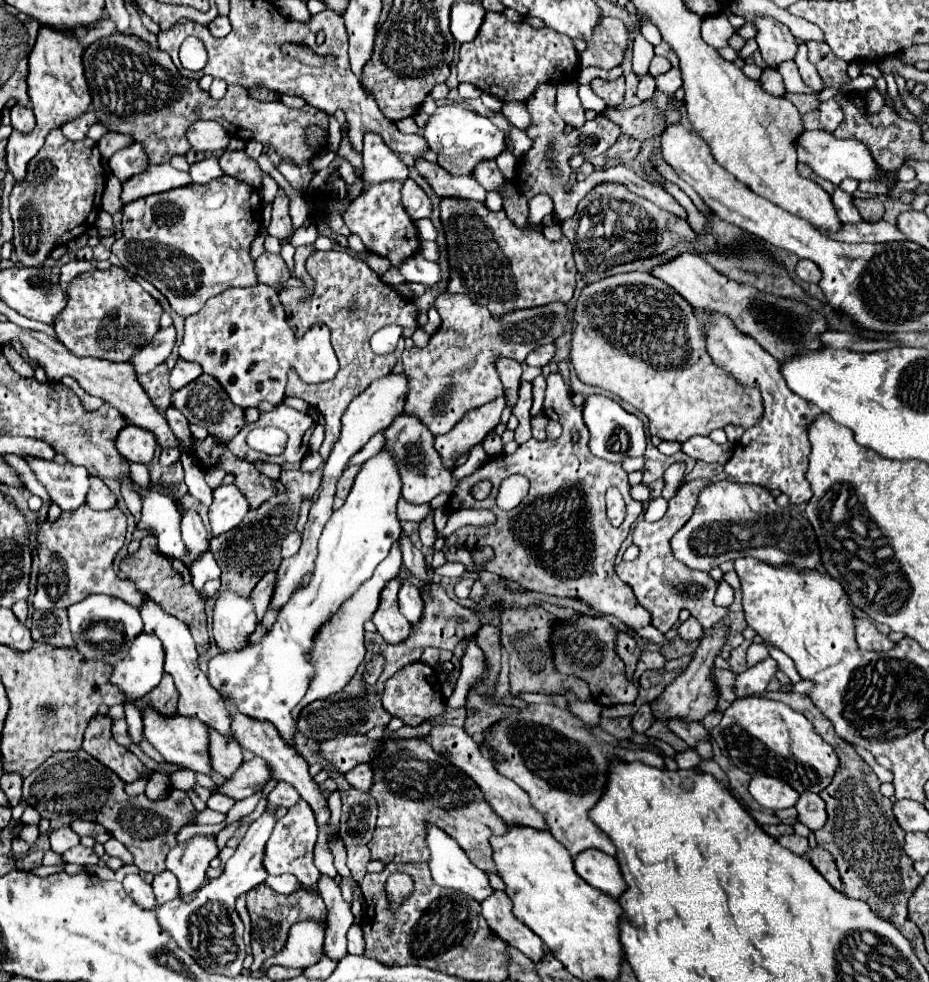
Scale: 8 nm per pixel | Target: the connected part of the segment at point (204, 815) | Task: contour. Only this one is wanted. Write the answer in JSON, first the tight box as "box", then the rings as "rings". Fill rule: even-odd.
{"box":[193,808,226,825],"rings":[[[206,808],[202,812],[198,812],[196,816],[196,821],[193,823],[195,825],[209,825],[209,824],[220,824],[225,821],[226,815],[212,811]],[[220,819],[220,821],[218,821]]]}

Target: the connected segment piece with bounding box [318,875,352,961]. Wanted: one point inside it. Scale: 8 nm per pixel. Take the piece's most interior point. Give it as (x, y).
(339, 920)

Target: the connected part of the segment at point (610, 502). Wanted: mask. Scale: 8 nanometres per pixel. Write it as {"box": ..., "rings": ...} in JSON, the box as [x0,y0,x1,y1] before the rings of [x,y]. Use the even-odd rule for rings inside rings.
{"box":[606,487,624,521],"rings":[[[610,487],[606,493],[606,507],[608,507],[608,519],[614,521],[614,507],[624,507],[624,499],[616,487]]]}

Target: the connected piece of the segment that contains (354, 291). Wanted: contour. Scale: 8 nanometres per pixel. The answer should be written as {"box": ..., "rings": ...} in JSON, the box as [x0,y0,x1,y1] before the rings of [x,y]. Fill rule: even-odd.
{"box":[278,251,418,459],"rings":[[[316,251],[306,259],[306,271],[314,279],[314,291],[308,295],[306,289],[288,289],[280,291],[278,299],[286,309],[286,321],[296,331],[296,335],[304,335],[312,323],[322,321],[328,325],[332,333],[332,347],[340,361],[340,371],[332,381],[324,381],[318,385],[308,385],[296,379],[296,373],[290,371],[286,397],[298,397],[316,407],[324,419],[324,443],[320,447],[322,459],[328,457],[332,443],[336,443],[336,435],[340,433],[340,415],[346,411],[350,401],[358,397],[374,379],[386,377],[396,367],[396,357],[382,357],[370,349],[370,337],[382,329],[384,325],[396,323],[402,327],[402,337],[410,337],[418,329],[418,308],[414,301],[406,299],[390,285],[382,283],[378,275],[364,263],[352,259],[348,253],[340,251]]]}

